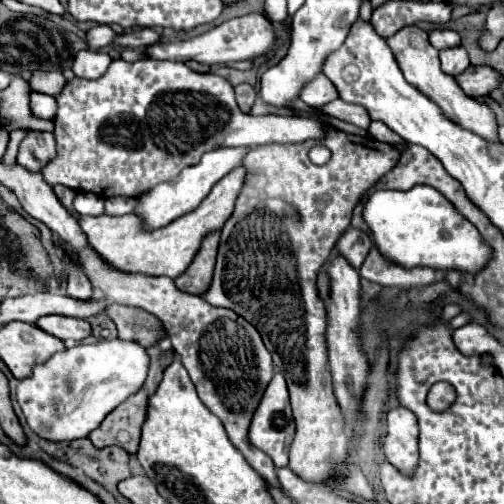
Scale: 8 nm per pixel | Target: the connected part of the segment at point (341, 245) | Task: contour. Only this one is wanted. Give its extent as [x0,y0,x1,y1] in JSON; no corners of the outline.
[337,228,371,270]

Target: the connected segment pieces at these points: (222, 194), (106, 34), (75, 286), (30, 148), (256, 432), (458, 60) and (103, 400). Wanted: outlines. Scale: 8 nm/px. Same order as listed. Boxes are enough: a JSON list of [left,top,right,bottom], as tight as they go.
[[79,166,245,278],[87,25,115,50],[63,256,93,300],[17,132,55,172],[249,376,295,466],[439,46,471,76],[15,338,149,442]]

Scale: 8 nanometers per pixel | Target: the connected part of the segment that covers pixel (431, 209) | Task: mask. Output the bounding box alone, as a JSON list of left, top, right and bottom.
[363,186,491,274]

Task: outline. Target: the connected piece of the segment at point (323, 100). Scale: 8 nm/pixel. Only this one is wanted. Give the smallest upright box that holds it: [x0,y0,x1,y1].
[299,74,339,106]

